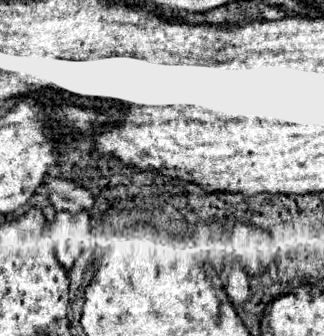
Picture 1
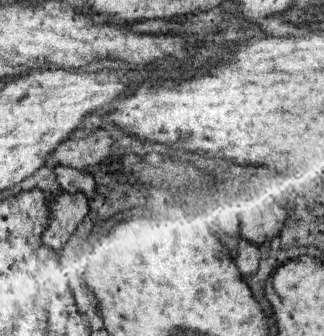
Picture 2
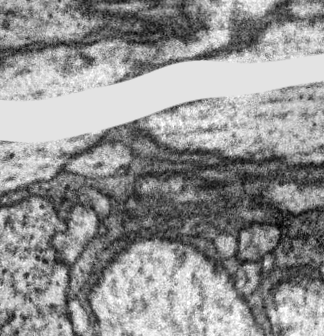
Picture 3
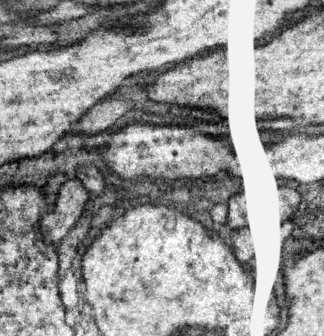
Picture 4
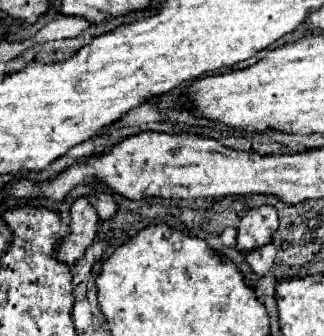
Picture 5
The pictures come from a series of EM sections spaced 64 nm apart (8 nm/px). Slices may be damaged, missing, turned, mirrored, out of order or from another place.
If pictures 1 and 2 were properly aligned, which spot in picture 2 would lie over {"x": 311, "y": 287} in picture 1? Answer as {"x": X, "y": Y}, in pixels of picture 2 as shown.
{"x": 314, "y": 255}

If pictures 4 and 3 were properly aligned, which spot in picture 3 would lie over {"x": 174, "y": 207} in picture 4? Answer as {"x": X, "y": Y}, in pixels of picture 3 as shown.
{"x": 183, "y": 244}

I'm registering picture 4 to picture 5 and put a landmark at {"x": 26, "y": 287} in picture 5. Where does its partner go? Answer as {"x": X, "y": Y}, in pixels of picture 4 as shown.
{"x": 16, "y": 273}

